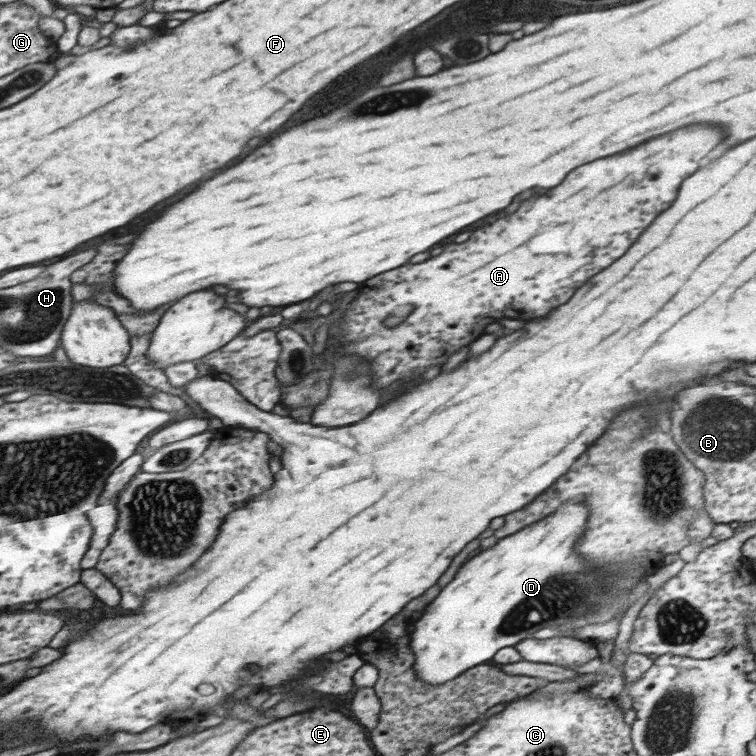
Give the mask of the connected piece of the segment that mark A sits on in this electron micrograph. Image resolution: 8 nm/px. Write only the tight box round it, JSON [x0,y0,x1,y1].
[341,126,725,388]

